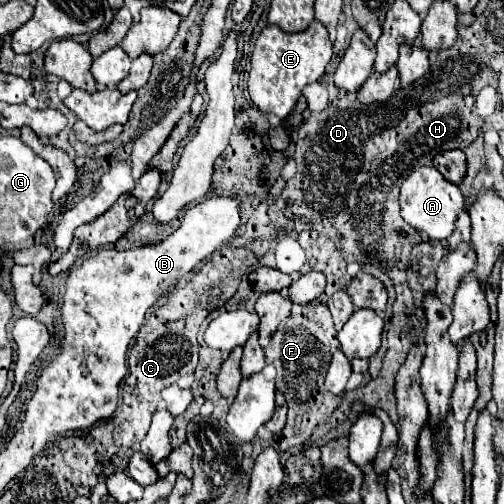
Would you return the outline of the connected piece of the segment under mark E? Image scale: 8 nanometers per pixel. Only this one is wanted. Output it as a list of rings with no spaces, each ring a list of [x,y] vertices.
[[[313,22],[307,30],[297,34],[287,34],[279,26],[265,26],[251,54],[249,94],[253,104],[261,112],[275,114],[285,120],[293,112],[301,90],[325,74],[325,66],[329,64],[331,56],[333,44],[321,22]]]

